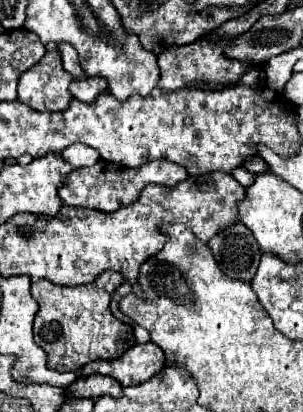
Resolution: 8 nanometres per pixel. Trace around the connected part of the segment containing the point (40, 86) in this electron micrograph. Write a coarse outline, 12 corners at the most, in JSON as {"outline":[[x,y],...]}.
{"outline":[[49,52],[19,76],[19,102],[61,112],[73,76]]}

